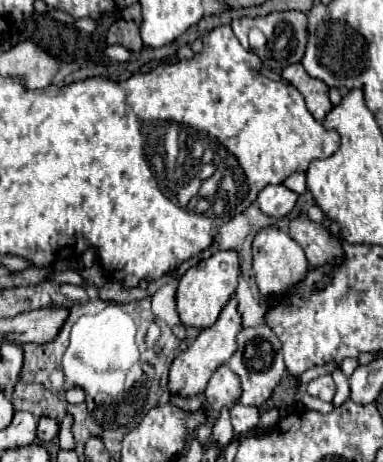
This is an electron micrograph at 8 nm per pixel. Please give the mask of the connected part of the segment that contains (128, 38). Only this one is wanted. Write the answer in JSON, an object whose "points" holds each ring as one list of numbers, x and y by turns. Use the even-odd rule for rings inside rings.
{"points":[[127,20,113,22,111,28,107,30,107,44,121,44,129,52,139,52,143,48,139,26,135,22,127,22]]}

